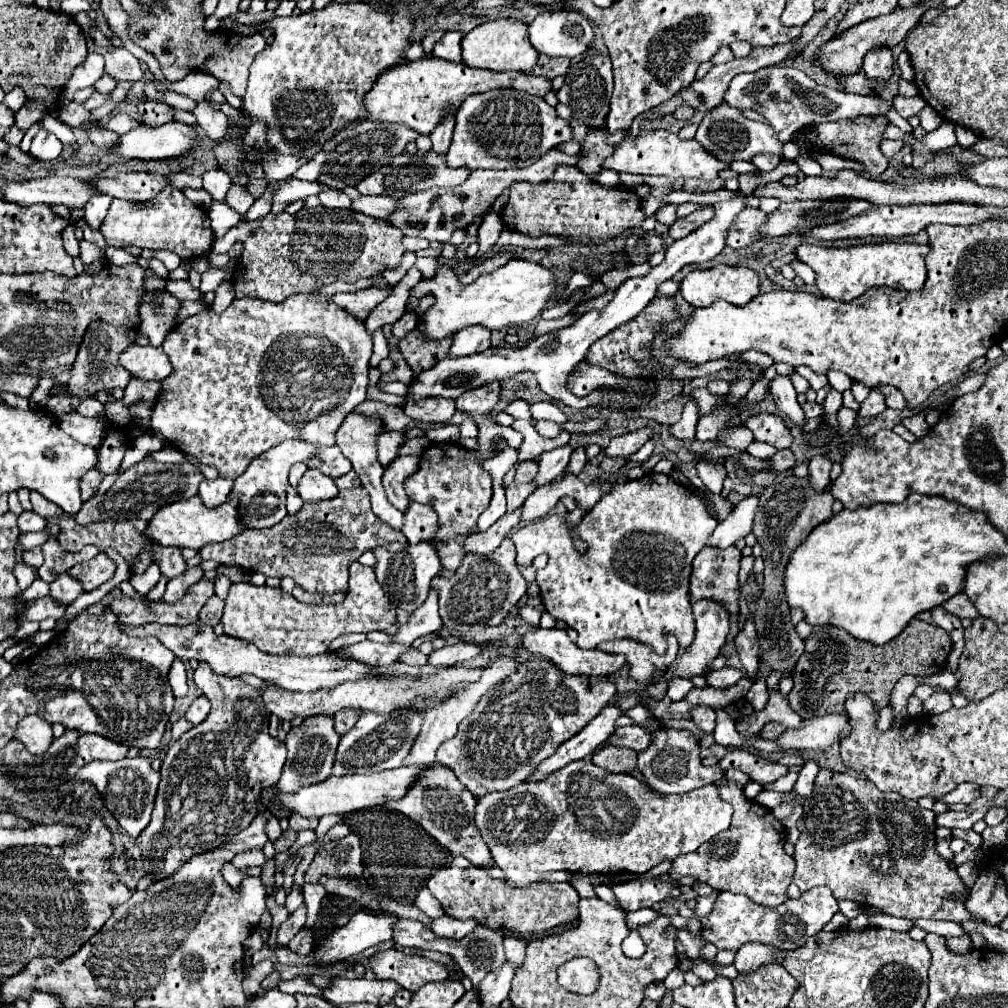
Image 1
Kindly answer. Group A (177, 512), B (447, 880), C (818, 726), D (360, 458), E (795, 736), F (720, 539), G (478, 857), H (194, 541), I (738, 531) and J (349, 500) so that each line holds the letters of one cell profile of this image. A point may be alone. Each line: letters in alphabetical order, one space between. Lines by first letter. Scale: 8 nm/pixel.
A H
B
C E
D
F I
G
J

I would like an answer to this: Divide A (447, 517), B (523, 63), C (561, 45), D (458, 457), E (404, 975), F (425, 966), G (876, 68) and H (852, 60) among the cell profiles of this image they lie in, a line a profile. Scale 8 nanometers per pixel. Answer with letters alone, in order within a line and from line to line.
A D
B
C
E F
G
H

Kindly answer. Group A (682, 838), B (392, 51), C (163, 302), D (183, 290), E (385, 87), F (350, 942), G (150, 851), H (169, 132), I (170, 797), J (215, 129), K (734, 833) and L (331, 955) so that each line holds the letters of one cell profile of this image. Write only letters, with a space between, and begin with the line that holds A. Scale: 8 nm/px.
A
B
C
D
E
F L
G I
H
J
K

